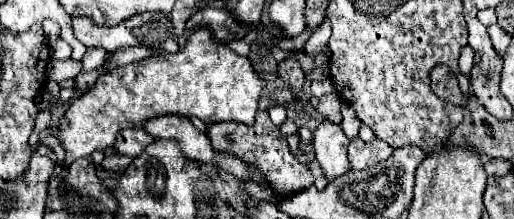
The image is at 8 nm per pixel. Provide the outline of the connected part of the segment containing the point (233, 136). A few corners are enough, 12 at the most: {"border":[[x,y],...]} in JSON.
{"border":[[267,112],[209,126],[213,148],[253,164],[275,196],[313,184]]}

